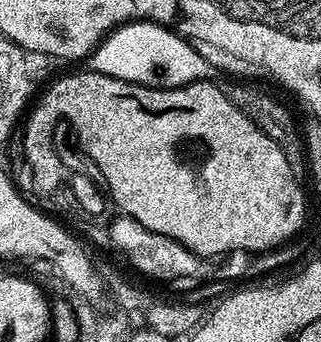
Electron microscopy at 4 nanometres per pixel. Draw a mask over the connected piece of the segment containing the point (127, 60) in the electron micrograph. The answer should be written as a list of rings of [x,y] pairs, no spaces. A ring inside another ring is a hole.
[[[129,22],[100,41],[96,51],[91,53],[90,68],[119,80],[128,80],[131,84],[147,84],[150,88],[180,88],[195,80],[215,77],[215,66],[199,50],[195,43],[162,24]]]

